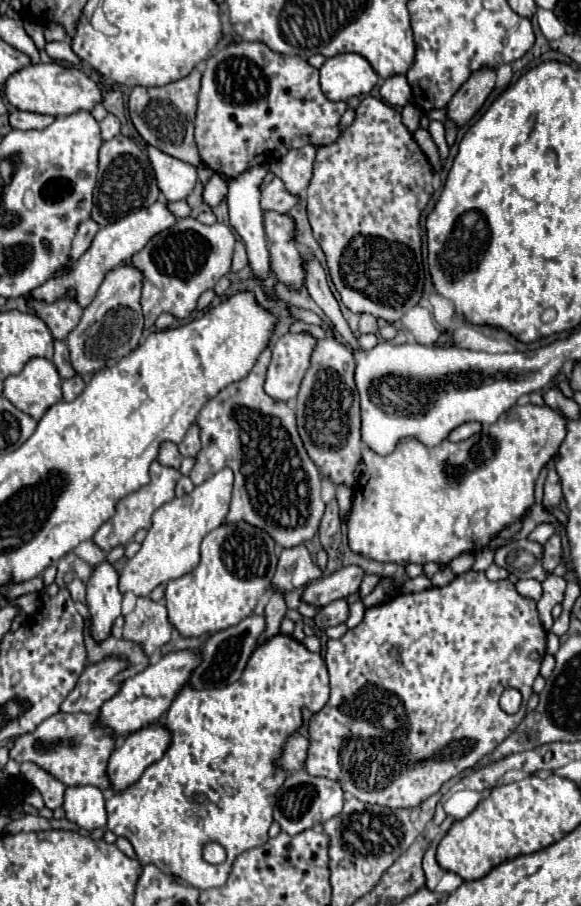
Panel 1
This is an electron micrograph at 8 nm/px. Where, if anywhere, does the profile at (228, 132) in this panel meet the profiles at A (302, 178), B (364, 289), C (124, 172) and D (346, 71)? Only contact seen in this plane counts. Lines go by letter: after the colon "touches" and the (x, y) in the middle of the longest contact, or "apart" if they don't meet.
A: touches (295, 148)
B: touches (330, 143)
C: apart
D: touches (323, 92)

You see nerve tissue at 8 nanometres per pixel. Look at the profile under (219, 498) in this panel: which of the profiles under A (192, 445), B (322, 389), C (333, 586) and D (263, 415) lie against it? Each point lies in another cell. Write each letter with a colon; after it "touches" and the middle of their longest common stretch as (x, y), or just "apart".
A: apart
B: apart
C: apart
D: touches (232, 487)

